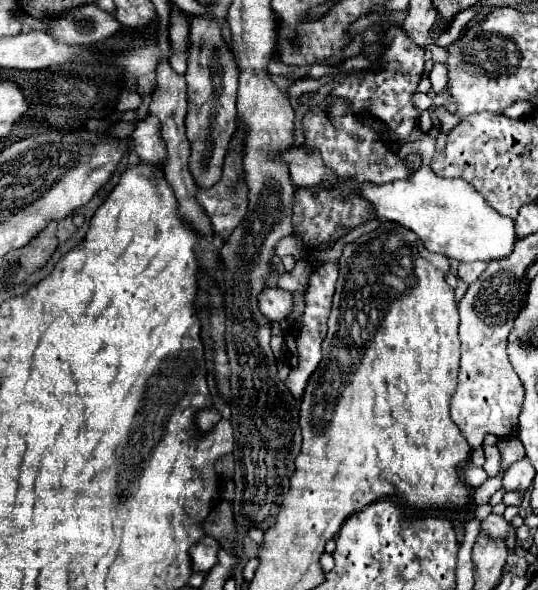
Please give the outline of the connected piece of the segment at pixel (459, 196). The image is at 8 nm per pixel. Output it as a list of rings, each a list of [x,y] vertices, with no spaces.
[[[421,132],[421,138],[417,142],[403,144],[399,148],[399,156],[403,158],[407,154],[413,154],[413,150],[420,152],[422,162],[411,180],[395,180],[393,184],[383,186],[359,184],[355,188],[355,192],[361,192],[363,198],[373,200],[377,218],[403,224],[419,236],[429,252],[439,252],[459,262],[489,262],[507,258],[517,242],[515,222],[493,210],[487,200],[483,200],[483,196],[479,196],[479,192],[471,188],[471,184],[467,184],[465,180],[439,178],[431,170],[429,164],[435,154],[435,138],[429,132]]]

